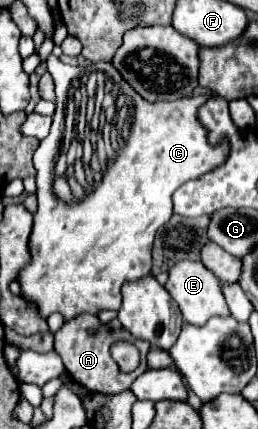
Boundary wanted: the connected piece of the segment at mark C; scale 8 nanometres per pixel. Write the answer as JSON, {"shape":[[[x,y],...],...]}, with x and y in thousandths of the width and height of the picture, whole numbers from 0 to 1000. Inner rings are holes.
{"shape":[[[202,126],[186,131],[186,140],[178,140],[178,149],[186,149],[186,168],[202,172],[202,182],[209,182],[209,191],[217,191],[217,261],[209,261],[209,270],[202,270],[202,298],[194,298],[194,312],[155,331],[155,340],[147,340],[147,350],[132,354],[132,389],[147,396],[147,406],[140,406],[140,457],[147,457],[147,490],[140,490],[140,499],[132,499],[132,527],[124,527],[124,541],[116,541],[116,555],[109,555],[109,578],[116,578],[116,611],[70,634],[70,662],[78,662],[78,690],[101,699],[101,704],[116,704],[116,709],[132,709],[140,713],[140,723],[147,723],[147,737],[163,741],[163,746],[178,746],[194,732],[209,732],[209,727],[225,727],[225,732],[240,732],[248,737],[248,751],[271,751],[279,741],[295,741],[295,737],[310,737],[310,732],[326,732],[326,727],[349,727],[349,732],[364,732],[364,737],[380,737],[380,727],[388,723],[465,723],[465,709],[473,709],[473,685],[465,685],[465,676],[473,676],[473,667],[488,662],[488,657],[527,657],[527,653],[543,653],[543,648],[558,648],[558,643],[574,643],[574,634],[589,629],[589,564],[597,564],[597,545],[605,545],[605,536],[620,531],[620,527],[636,527],[651,513],[659,513],[659,503],[667,503],[667,448],[682,443],[682,438],[698,438],[713,424],[729,424],[729,420],[752,420],[760,410],[783,410],[791,401],[806,401],[806,396],[822,396],[822,392],[837,392],[837,382],[860,382],[868,373],[876,373],[876,364],[884,364],[884,331],[868,331],[868,336],[853,336],[845,345],[814,345],[814,336],[806,336],[806,326],[798,326],[798,312],[806,308],[791,308],[791,298],[775,298],[775,289],[760,289],[760,252],[798,238],[818,221],[771,221],[752,224],[752,228],[698,228],[678,235],[651,238],[605,238],[605,242],[589,242],[589,238],[574,238],[574,233],[558,233],[543,219],[527,219],[488,186],[481,186],[469,172],[450,168],[450,161],[434,154],[426,159],[426,145],[384,145],[368,154],[376,161],[368,166],[395,166],[407,175],[430,184],[438,184],[438,193],[453,196],[473,210],[477,219],[484,219],[512,238],[519,261],[508,275],[508,296],[504,296],[504,317],[496,317],[496,326],[488,326],[488,336],[465,345],[465,354],[457,354],[457,368],[419,387],[419,396],[411,396],[411,406],[403,406],[403,415],[395,415],[395,424],[372,434],[372,443],[357,443],[318,471],[302,471],[302,466],[287,466],[279,476],[248,476],[248,471],[233,471],[225,462],[217,462],[217,452],[209,452],[209,443],[202,443],[202,401],[209,401],[209,378],[217,378],[217,368],[225,368],[225,359],[233,359],[233,340],[240,340],[240,308],[248,308],[248,252],[256,252],[256,228],[264,228],[264,212],[275,203],[279,186],[287,182],[310,182],[318,177],[318,163],[302,154],[275,154],[256,149],[233,149],[233,140],[225,135],[202,135]]]}

